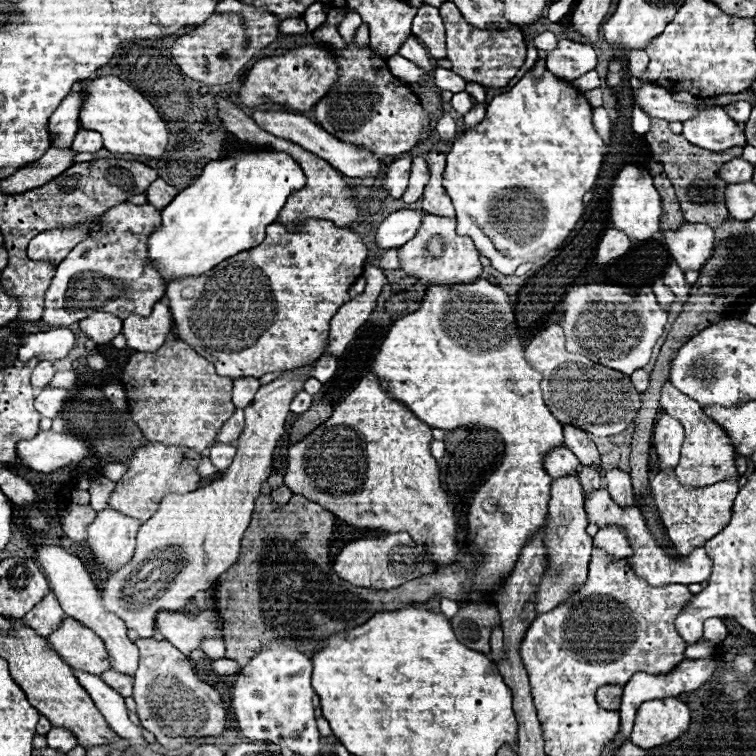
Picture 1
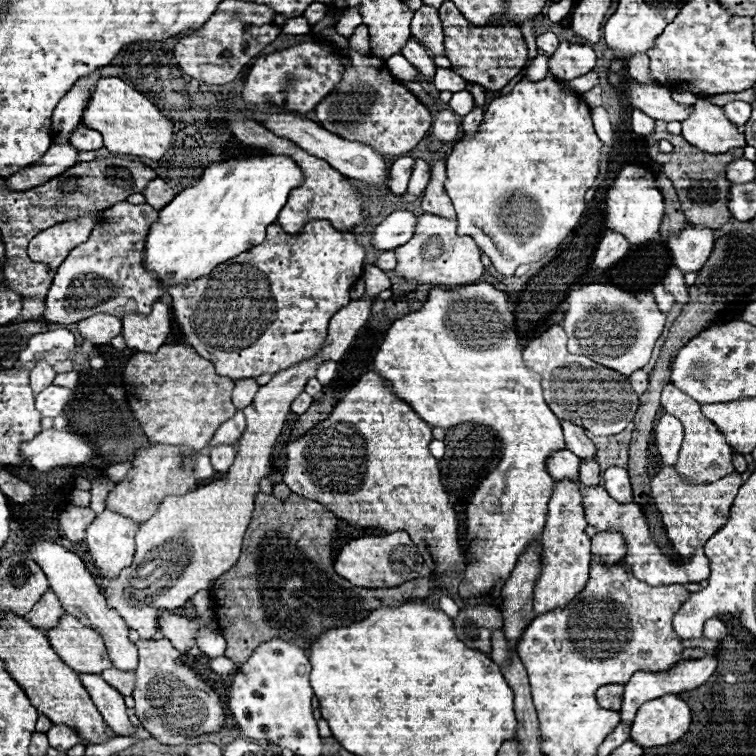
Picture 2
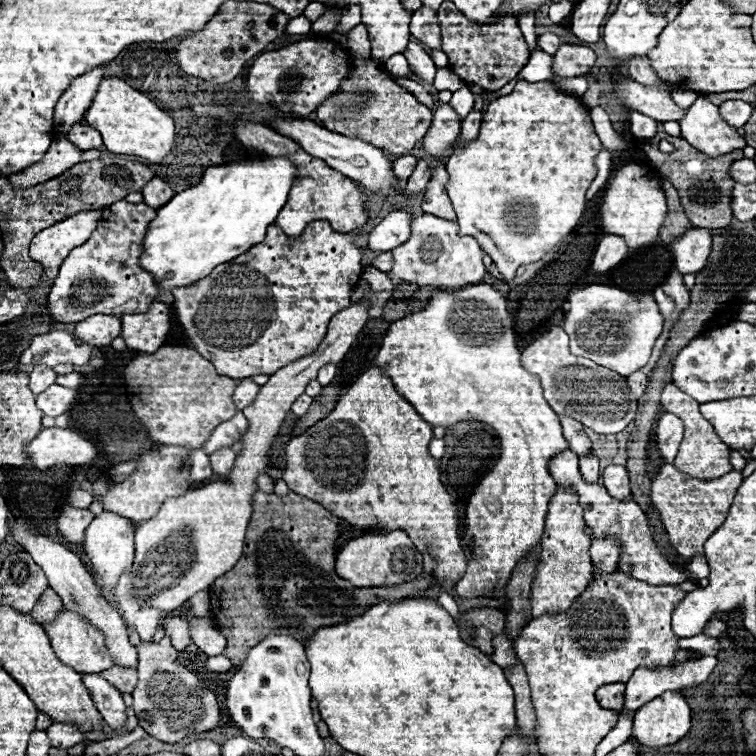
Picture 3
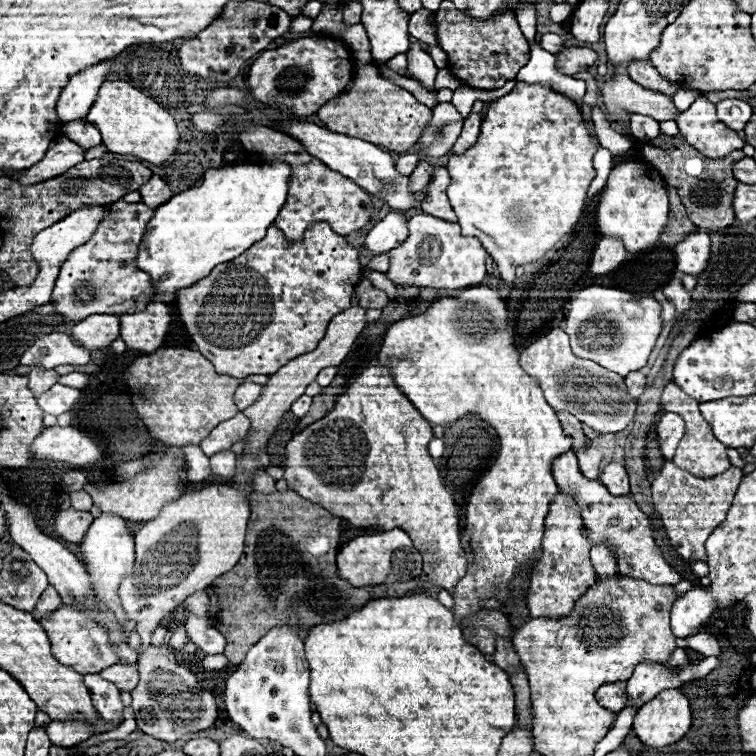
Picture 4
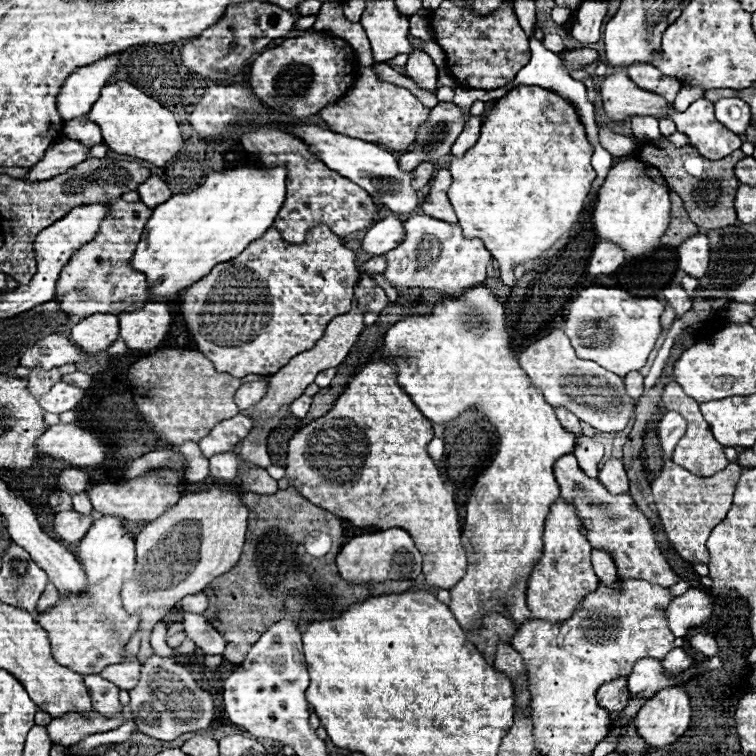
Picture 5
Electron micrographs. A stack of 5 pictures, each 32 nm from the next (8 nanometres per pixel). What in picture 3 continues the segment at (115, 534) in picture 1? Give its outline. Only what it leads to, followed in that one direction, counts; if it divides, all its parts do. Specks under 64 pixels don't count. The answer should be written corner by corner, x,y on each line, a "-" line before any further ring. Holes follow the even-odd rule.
102,512
100,516
96,516
92,520
92,524
86,530
86,538
84,538
84,552
90,558
92,564
92,572
94,572
94,582
100,590
100,594
110,602
112,598
112,590
120,578
120,574
124,570
132,568
132,560
134,560
134,532
136,532
136,524
130,522
128,518
122,518
118,514
112,512

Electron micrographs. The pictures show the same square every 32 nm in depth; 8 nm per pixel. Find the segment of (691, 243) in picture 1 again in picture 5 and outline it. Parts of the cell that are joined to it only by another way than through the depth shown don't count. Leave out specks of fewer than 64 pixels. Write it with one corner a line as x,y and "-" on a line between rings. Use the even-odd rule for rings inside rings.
694,234
692,238
684,240
678,248
678,269
686,272
688,276
702,278
708,268
708,236

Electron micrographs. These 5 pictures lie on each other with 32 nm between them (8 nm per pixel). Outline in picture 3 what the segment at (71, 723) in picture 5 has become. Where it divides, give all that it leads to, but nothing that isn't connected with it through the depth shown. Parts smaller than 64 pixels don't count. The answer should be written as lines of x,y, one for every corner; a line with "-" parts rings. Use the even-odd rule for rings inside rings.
52,724
46,730
46,734
50,738
50,744
60,750
68,750
68,748
84,742
84,738
86,738
76,726
70,726
70,724

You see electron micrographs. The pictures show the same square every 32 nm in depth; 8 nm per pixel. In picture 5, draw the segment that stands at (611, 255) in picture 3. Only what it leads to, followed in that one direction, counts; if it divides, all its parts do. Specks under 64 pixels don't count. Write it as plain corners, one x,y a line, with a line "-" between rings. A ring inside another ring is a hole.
600,242
590,258
590,274
592,276
606,276
618,270
624,264
624,250
616,246
616,242

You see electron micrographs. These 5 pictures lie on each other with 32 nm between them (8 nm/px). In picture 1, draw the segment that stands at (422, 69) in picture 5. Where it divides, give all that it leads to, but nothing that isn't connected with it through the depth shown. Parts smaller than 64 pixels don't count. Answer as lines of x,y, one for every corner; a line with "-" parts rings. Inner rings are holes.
408,36
406,40
404,40
404,44
400,46
400,50
398,50
398,54
402,54
404,58
408,58
408,60
412,60
412,62
416,62
418,66
422,66
428,74
432,74
432,64
430,64
430,58
428,58
428,54
426,54
426,50
424,50
424,46
418,42
418,38
416,36

